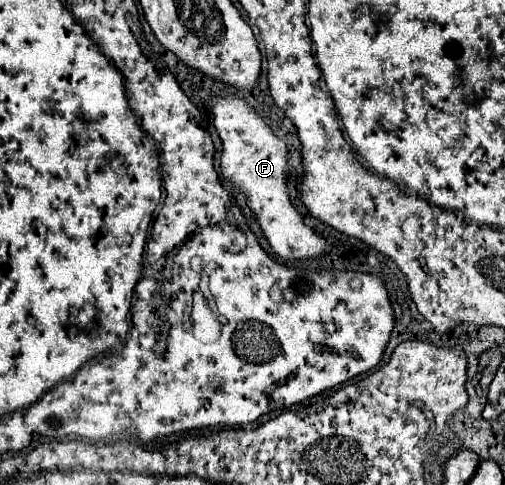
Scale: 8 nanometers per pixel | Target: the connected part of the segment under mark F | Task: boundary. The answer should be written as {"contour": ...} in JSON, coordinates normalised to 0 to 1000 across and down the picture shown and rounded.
{"contour":[[[436,192],[424,200],[424,258],[444,295],[440,311],[440,361],[475,394],[483,394],[495,431],[519,468],[543,526],[562,542],[586,542],[598,534],[618,534],[638,526],[650,501],[630,489],[614,468],[602,464],[594,439],[582,431],[574,402],[566,394],[570,357],[570,307],[539,266],[507,237],[507,229],[487,216],[483,204],[467,196]]]}

